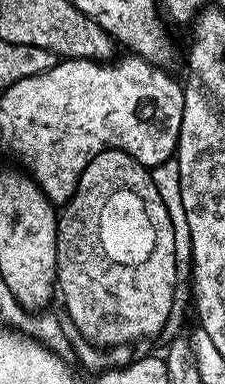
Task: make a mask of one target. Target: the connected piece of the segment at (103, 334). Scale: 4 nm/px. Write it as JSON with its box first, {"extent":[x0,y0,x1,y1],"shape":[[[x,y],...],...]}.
{"extent":[57,150,177,348],"shape":[[[104,150],[99,152],[87,164],[87,168],[81,173],[79,184],[75,188],[73,197],[64,203],[57,219],[57,284],[59,291],[59,302],[65,305],[73,326],[78,330],[80,337],[90,342],[97,348],[103,346],[121,346],[124,342],[137,342],[140,338],[149,338],[157,334],[161,329],[165,330],[169,325],[169,313],[172,310],[172,298],[177,286],[175,260],[175,232],[172,230],[171,216],[168,215],[167,205],[159,196],[150,174],[150,167],[139,164],[127,152],[122,150]]]}

